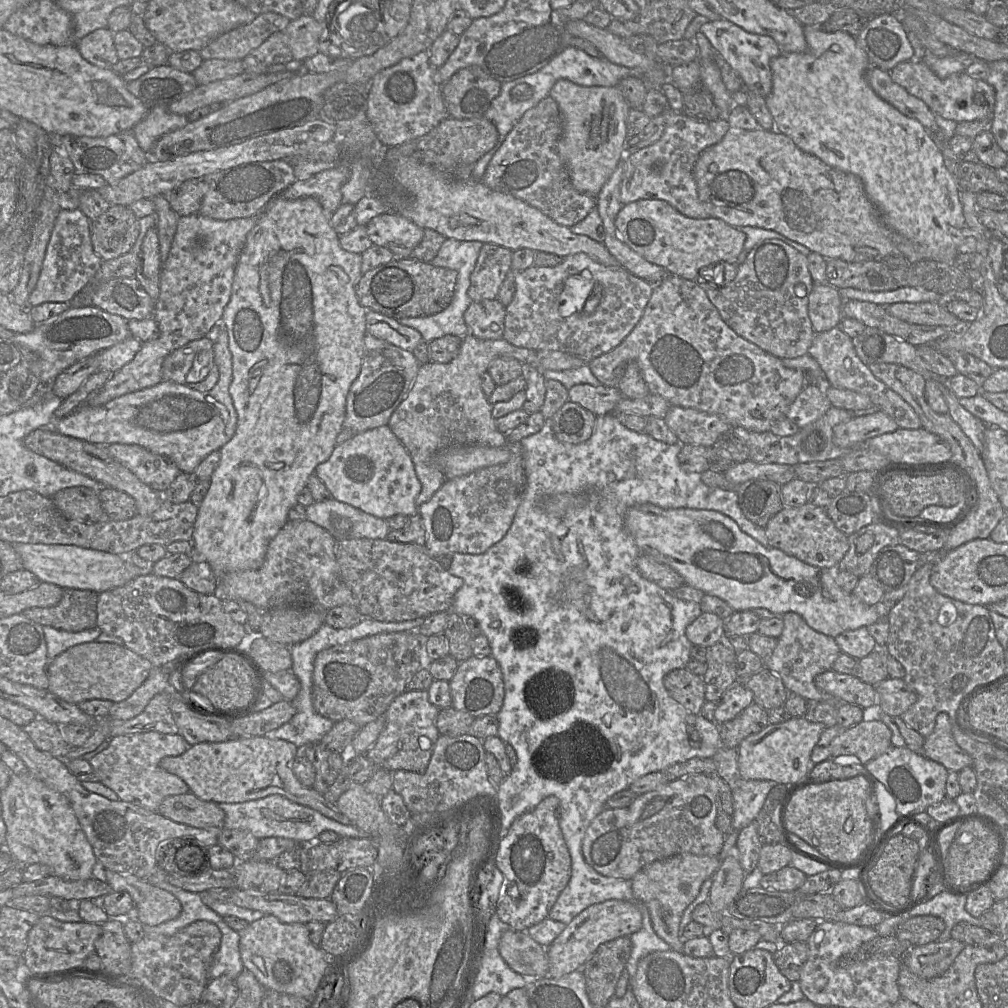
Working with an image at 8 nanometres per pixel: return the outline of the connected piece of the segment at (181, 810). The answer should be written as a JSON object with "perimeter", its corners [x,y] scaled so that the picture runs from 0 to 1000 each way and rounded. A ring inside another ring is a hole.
{"perimeter":[[[190,786],[165,791],[156,807],[193,821],[221,821],[223,807],[213,796],[202,795]]]}

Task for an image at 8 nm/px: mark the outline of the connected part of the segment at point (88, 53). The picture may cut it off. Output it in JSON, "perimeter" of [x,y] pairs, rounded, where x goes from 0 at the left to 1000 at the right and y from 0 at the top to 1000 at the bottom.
{"perimeter":[[[107,27],[90,32],[75,46],[86,61],[102,68],[111,68],[119,60],[113,44],[113,33]]]}

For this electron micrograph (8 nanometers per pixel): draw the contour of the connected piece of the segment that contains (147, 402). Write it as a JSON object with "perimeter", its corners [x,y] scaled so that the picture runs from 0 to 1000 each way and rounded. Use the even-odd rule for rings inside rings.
{"perimeter":[[[225,326],[219,329],[211,346],[217,377],[206,389],[162,377],[99,404],[82,401],[68,412],[56,416],[52,425],[60,431],[97,441],[138,441],[169,456],[181,468],[193,468],[209,448],[218,446],[229,437],[235,423],[235,409],[227,388],[231,376],[231,355]]]}

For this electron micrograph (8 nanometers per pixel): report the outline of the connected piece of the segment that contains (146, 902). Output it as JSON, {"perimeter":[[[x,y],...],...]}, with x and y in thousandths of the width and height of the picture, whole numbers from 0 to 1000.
{"perimeter":[[[100,862],[98,867],[112,885],[126,885],[133,896],[133,905],[140,917],[155,919],[176,911],[181,899],[169,885],[131,867]]]}

